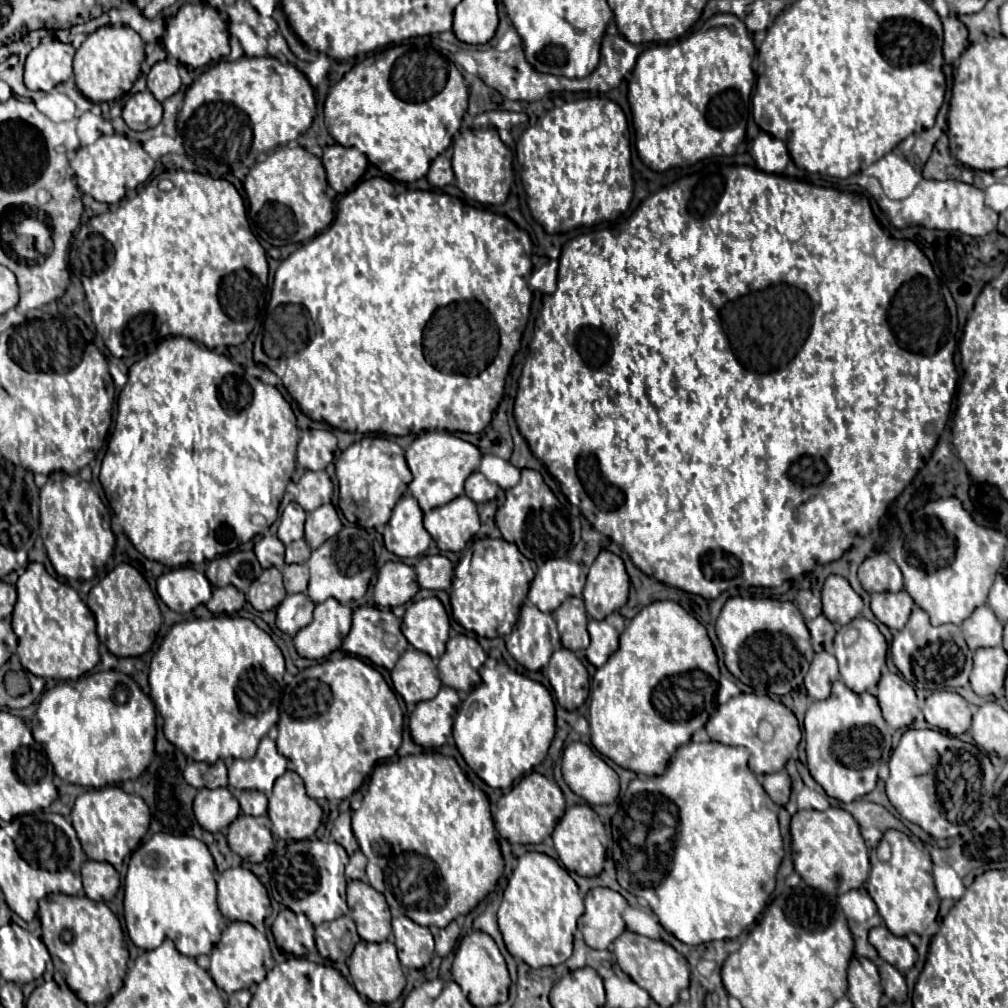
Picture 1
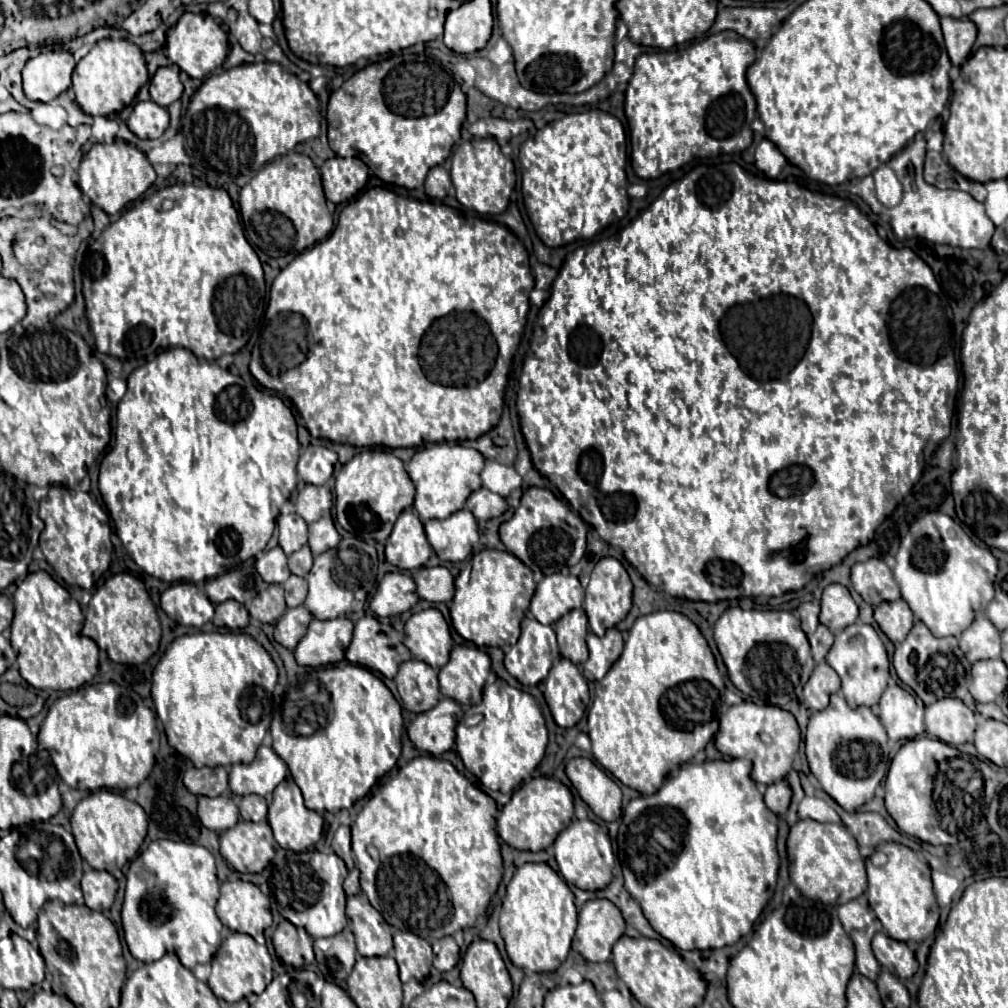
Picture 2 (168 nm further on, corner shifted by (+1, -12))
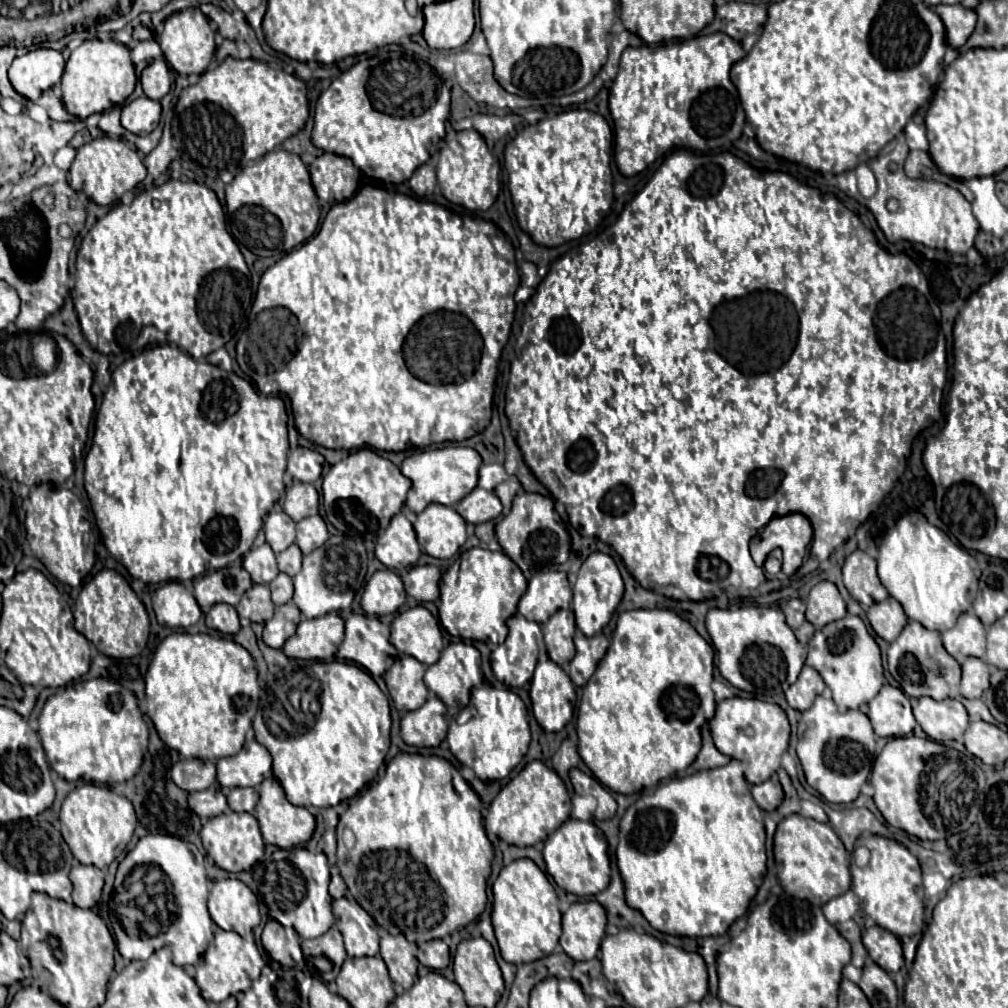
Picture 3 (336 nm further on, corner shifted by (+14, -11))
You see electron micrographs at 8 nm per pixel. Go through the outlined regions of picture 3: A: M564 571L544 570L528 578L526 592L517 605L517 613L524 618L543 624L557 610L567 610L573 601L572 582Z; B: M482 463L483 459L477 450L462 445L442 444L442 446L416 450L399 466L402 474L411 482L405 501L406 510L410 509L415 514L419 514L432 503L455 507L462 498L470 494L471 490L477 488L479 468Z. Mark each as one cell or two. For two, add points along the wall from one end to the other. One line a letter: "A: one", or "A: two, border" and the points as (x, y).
A: one
B: one

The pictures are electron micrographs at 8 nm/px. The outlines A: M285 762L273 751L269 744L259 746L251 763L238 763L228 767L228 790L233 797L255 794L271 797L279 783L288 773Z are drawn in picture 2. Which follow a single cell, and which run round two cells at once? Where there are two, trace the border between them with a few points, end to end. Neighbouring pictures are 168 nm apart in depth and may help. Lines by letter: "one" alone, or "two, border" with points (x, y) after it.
A: one

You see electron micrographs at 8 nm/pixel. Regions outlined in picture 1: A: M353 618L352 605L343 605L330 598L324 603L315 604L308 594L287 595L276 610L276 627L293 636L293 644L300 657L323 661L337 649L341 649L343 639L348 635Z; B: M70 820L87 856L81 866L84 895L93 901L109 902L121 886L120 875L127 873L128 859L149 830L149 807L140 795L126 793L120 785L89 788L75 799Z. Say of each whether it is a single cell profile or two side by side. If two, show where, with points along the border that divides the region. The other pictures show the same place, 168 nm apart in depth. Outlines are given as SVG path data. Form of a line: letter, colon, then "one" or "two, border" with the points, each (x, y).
A: two, border (315, 604), (312, 620), (301, 628), (295, 636)
B: two, border (87, 860), (108, 862), (119, 875)

